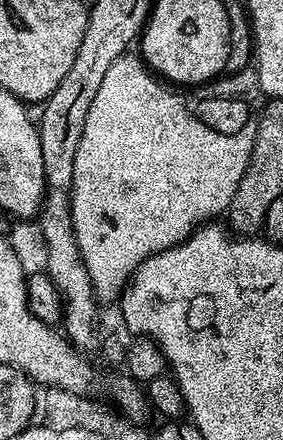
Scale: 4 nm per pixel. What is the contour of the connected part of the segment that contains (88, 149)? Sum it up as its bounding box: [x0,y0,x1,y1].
[69,54,256,302]

